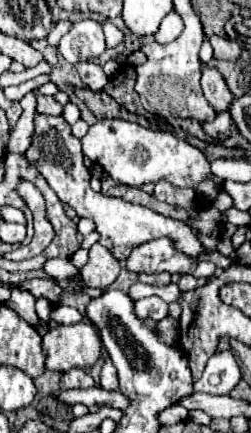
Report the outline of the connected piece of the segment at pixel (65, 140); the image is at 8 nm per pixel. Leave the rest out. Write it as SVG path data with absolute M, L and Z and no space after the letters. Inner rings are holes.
M42 113L34 115L32 143L26 149L24 157L28 159L28 163L32 163L32 167L36 167L40 171L40 175L48 181L48 185L52 187L52 191L58 195L58 199L62 203L76 209L76 213L80 217L88 217L96 223L96 231L100 233L100 243L102 243L102 239L106 239L104 243L112 251L114 257L126 259L136 245L167 236L176 243L176 248L179 251L198 259L198 262L212 261L222 269L226 269L230 265L230 259L220 255L218 251L206 253L186 223L174 221L170 217L162 217L162 215L158 215L158 213L154 213L142 205L134 205L134 203L128 203L124 199L94 193L90 189L90 173L82 163L80 139L76 139L70 133L70 125L62 117L42 115Z

